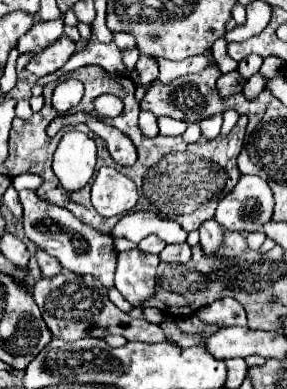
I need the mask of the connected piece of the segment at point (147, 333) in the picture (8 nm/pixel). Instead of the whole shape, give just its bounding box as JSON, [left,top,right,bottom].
[33,272,165,342]

